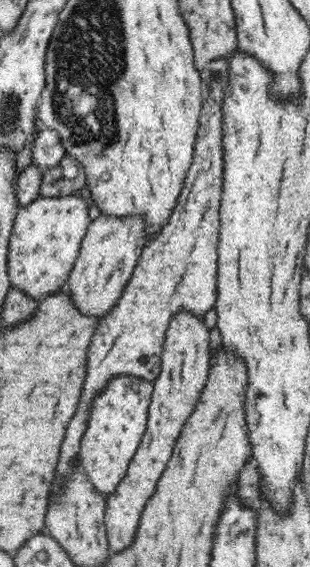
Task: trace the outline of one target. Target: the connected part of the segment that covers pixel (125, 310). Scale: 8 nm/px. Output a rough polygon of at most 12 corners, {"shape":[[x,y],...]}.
{"shape":[[229,58],[200,71],[191,168],[91,339],[83,399],[118,376],[154,384],[171,317],[216,307]]}

